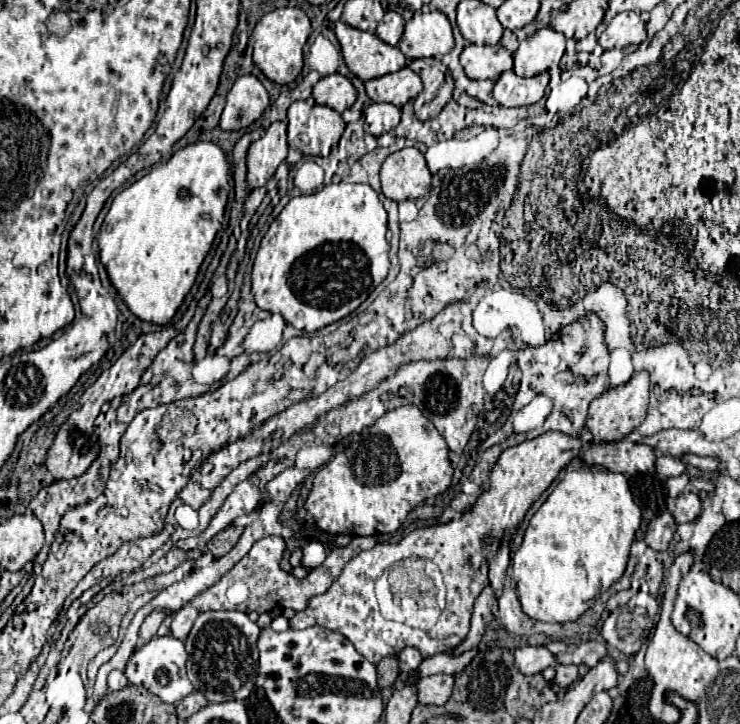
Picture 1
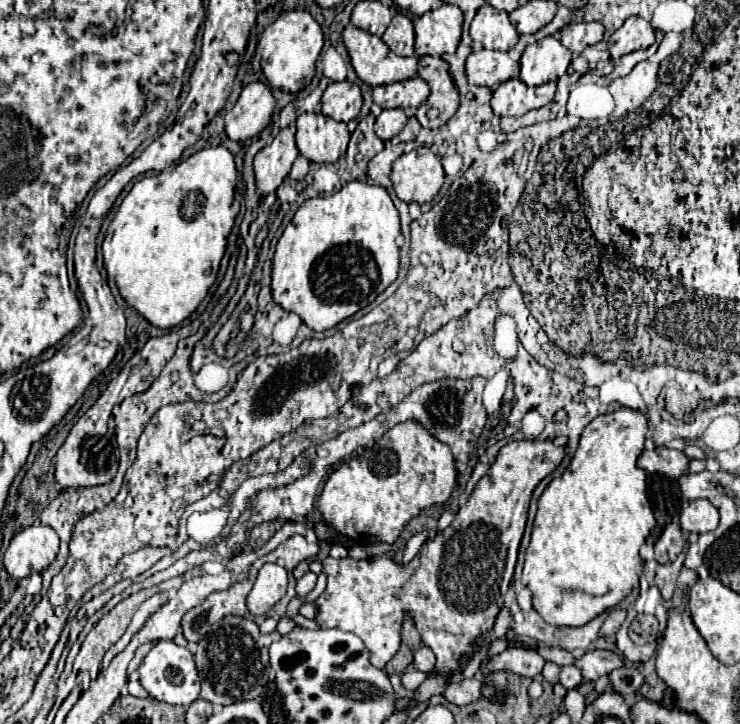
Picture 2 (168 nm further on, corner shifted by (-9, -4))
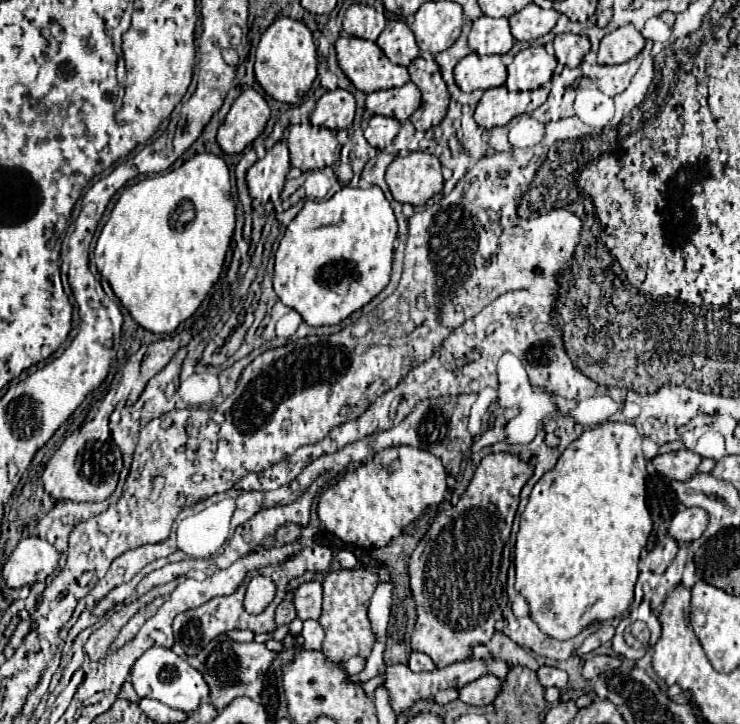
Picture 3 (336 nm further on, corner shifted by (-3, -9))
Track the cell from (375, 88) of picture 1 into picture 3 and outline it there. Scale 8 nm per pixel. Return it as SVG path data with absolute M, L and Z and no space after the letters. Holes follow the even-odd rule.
M407 82L401 88L377 90L367 94L365 106L373 114L391 116L397 118L399 122L405 122L421 106L421 92L413 82Z

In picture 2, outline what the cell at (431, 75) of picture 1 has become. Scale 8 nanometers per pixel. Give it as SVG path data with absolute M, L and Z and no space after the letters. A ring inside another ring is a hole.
M423 55L419 57L419 77L431 87L431 95L427 99L427 117L431 127L445 125L459 107L459 93L449 75L449 65L441 57Z

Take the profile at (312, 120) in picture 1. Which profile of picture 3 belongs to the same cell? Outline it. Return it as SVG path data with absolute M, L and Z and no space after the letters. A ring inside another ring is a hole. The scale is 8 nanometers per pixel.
M309 122L295 124L287 140L291 166L303 172L331 166L339 156L339 142L329 128L315 128Z

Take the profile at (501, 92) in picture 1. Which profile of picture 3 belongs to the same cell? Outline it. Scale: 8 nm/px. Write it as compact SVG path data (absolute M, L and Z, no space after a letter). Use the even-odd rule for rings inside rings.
M505 86L485 90L475 110L475 122L481 128L505 126L515 116L539 108L547 100L547 96L549 96L547 86L541 86L531 92L509 92Z

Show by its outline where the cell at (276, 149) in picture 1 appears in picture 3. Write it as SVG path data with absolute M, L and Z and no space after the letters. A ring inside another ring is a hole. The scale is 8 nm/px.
M283 138L271 150L267 150L265 158L257 160L247 170L247 186L251 198L259 202L277 200L283 190L289 168L291 168L289 148L287 148L287 140Z

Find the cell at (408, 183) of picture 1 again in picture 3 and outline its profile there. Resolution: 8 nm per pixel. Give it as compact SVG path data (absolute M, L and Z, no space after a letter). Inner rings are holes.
M413 152L405 158L395 158L385 174L393 198L401 204L423 206L443 188L441 164L427 152Z

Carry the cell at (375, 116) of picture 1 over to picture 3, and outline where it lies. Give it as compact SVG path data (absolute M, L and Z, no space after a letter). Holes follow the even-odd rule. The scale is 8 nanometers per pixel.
M373 116L365 128L365 138L371 146L383 150L399 132L399 120L387 116Z

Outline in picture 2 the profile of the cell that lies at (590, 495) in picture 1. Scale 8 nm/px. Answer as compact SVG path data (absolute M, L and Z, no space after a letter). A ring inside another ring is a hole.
M623 407L599 415L583 429L569 467L559 479L553 479L539 497L521 581L533 593L535 611L549 625L581 627L603 611L615 607L639 585L643 569L639 549L655 527L655 517L647 499L647 473L637 467L647 431L647 419L641 411Z

